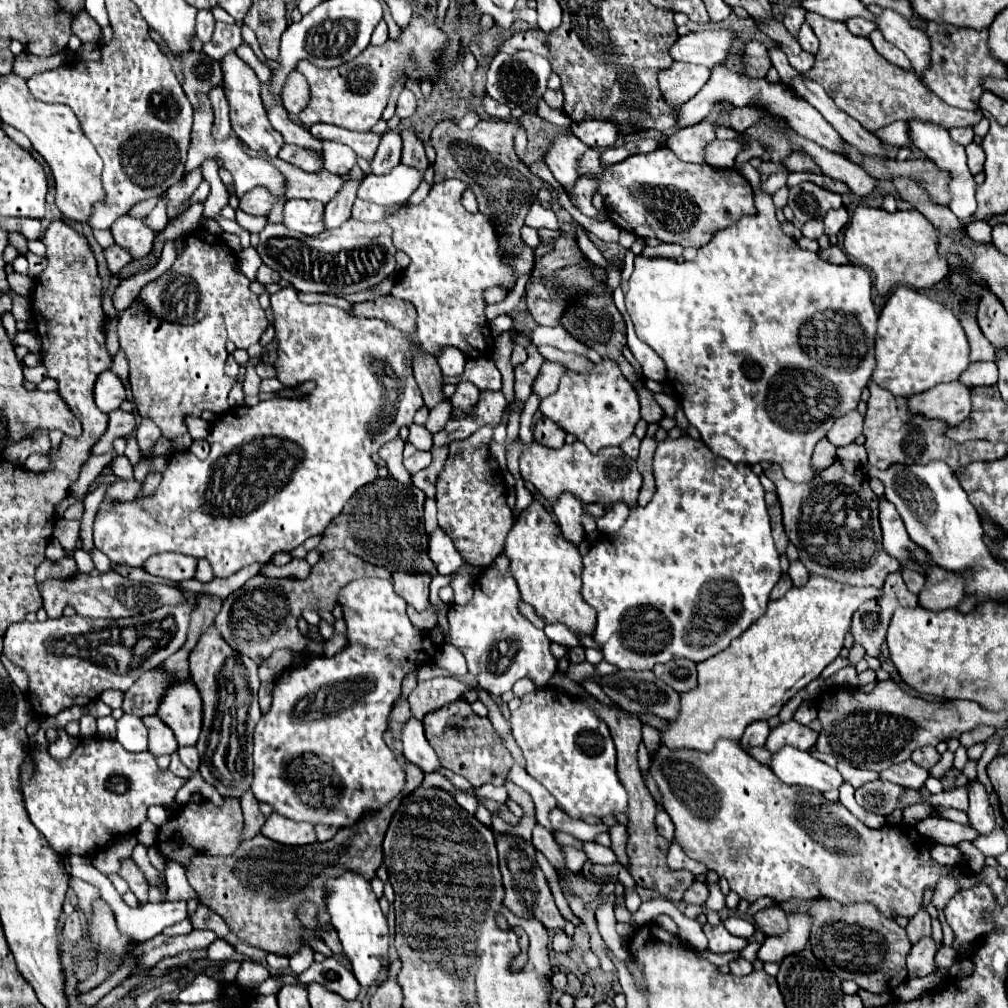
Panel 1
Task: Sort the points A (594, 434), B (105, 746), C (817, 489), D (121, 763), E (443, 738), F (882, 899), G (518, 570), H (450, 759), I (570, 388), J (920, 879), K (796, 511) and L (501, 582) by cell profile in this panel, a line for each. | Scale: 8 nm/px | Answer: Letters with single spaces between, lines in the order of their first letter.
A I
B D
C K
E H
F J
G
L

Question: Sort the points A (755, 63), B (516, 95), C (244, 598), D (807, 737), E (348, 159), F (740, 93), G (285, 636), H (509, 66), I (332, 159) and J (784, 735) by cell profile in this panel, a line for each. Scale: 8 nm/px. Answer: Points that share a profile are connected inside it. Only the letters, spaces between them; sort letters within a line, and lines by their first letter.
A
B H
C G
D J
E I
F

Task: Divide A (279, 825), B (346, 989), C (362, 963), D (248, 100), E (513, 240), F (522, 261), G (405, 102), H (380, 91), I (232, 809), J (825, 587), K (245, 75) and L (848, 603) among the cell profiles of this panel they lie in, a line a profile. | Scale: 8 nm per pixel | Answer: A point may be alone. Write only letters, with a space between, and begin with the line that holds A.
A
B
C
D K
E F
G
H
I
J L

